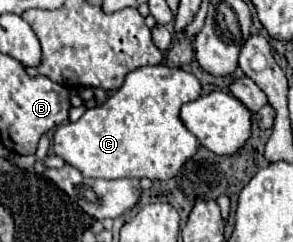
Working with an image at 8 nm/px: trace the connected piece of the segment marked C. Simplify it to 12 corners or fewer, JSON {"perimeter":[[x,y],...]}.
{"perimeter":[[136,68],[64,122],[52,152],[86,178],[168,180],[198,148],[198,78]]}

